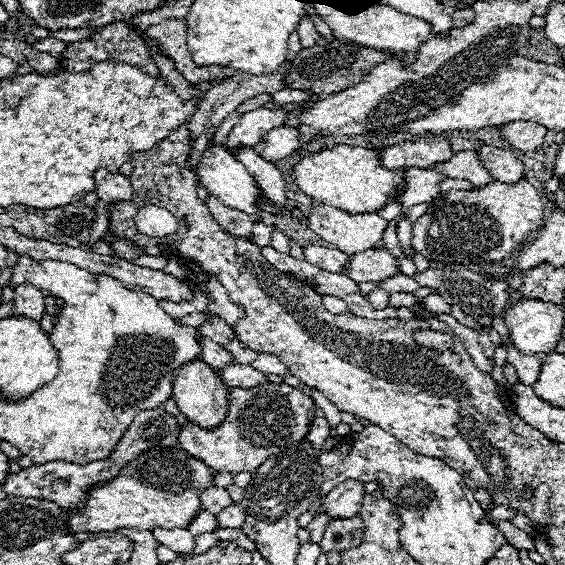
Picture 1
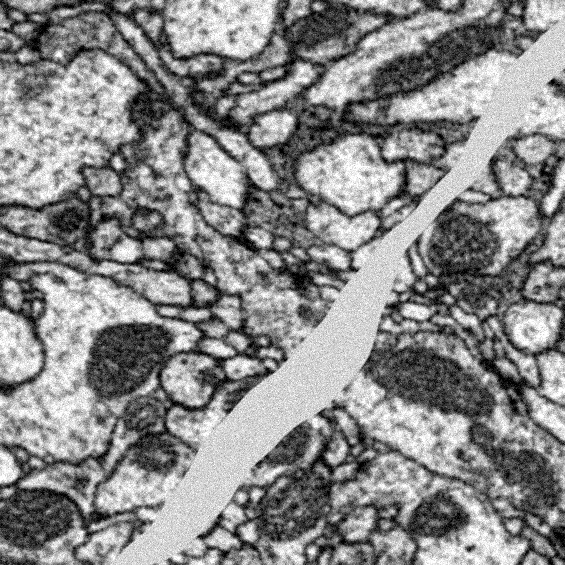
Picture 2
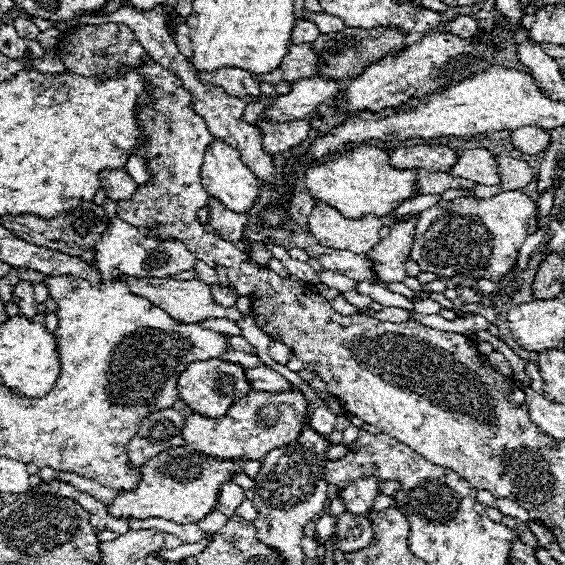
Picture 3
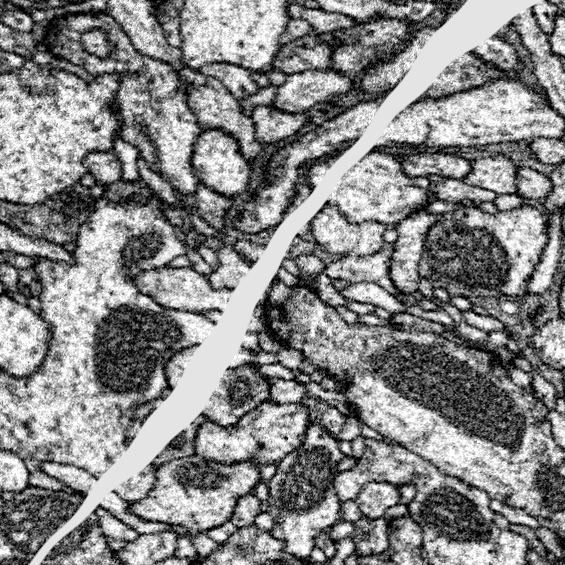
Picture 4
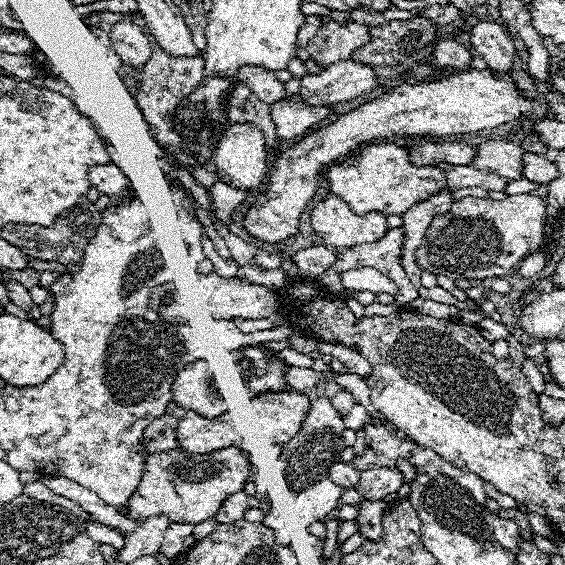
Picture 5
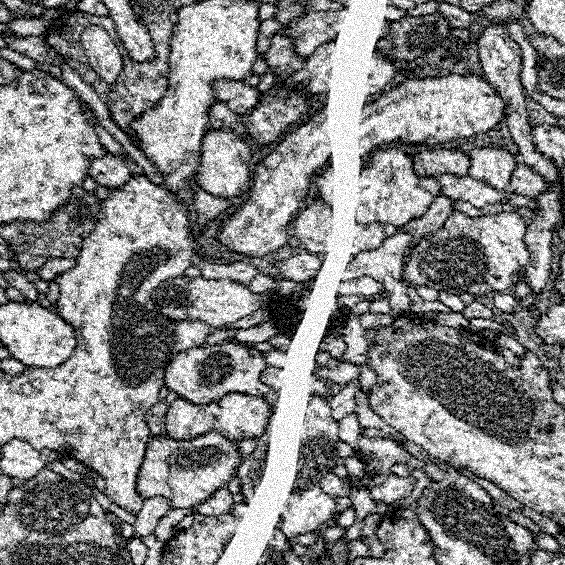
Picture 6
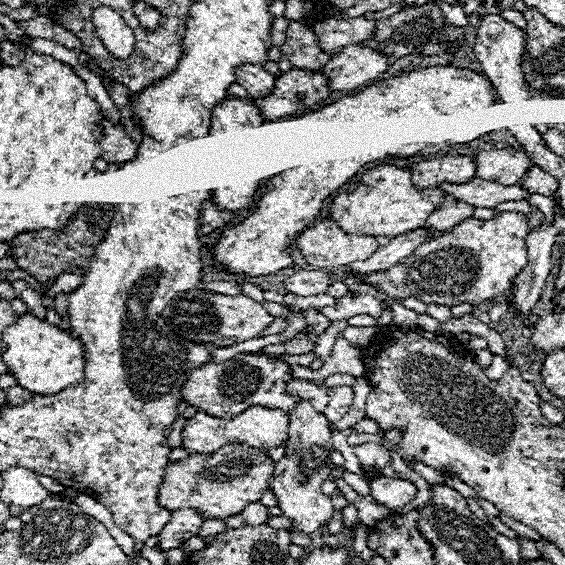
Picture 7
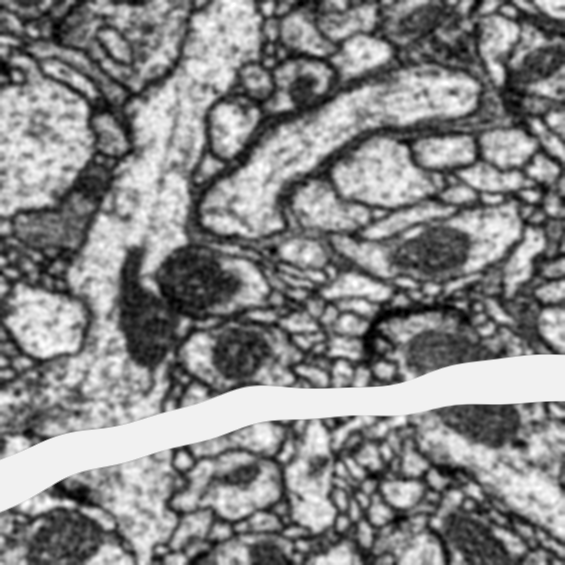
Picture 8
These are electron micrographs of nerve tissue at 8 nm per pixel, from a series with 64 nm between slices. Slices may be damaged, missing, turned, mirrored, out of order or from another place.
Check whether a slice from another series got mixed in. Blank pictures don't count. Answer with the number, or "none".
none

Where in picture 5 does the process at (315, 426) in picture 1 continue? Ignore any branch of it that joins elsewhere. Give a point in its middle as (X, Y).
(344, 402)

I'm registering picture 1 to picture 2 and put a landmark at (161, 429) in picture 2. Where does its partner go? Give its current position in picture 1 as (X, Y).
(176, 444)

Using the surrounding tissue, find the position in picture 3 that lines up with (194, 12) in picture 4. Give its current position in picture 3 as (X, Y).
(203, 20)

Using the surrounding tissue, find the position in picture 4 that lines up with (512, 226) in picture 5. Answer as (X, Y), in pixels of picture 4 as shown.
(512, 245)

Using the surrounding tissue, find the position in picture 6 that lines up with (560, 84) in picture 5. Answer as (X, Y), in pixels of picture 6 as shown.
(557, 89)

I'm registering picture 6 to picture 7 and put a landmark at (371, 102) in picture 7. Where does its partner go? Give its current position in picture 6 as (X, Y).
(388, 109)

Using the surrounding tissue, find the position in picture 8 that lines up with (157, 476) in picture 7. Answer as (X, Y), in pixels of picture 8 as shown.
(160, 482)

